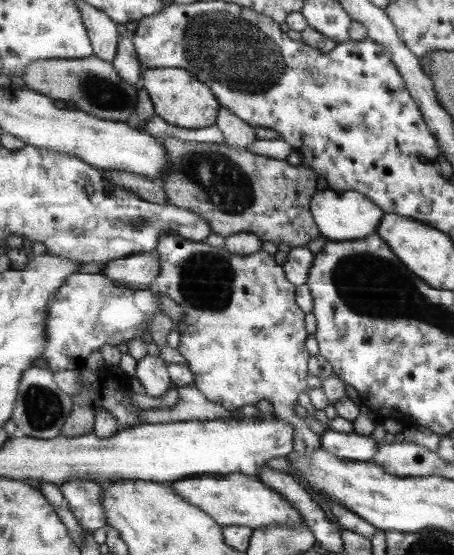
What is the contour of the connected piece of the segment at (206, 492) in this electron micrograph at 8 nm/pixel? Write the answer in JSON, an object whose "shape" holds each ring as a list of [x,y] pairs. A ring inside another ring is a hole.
{"shape":[[[243,473],[223,475],[198,475],[178,481],[167,483],[176,490],[180,497],[199,506],[204,512],[211,514],[223,527],[246,526],[258,529],[270,525],[303,525],[304,518],[300,510],[291,504],[283,494],[273,490],[271,486],[264,485],[256,476]]]}

